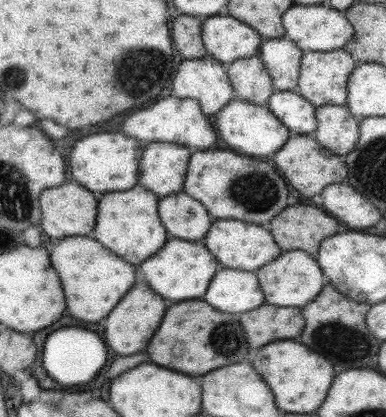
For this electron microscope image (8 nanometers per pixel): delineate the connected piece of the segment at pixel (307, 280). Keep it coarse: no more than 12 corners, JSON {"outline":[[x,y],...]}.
{"outline":[[300,250],[259,267],[264,303],[304,307],[328,283]]}

